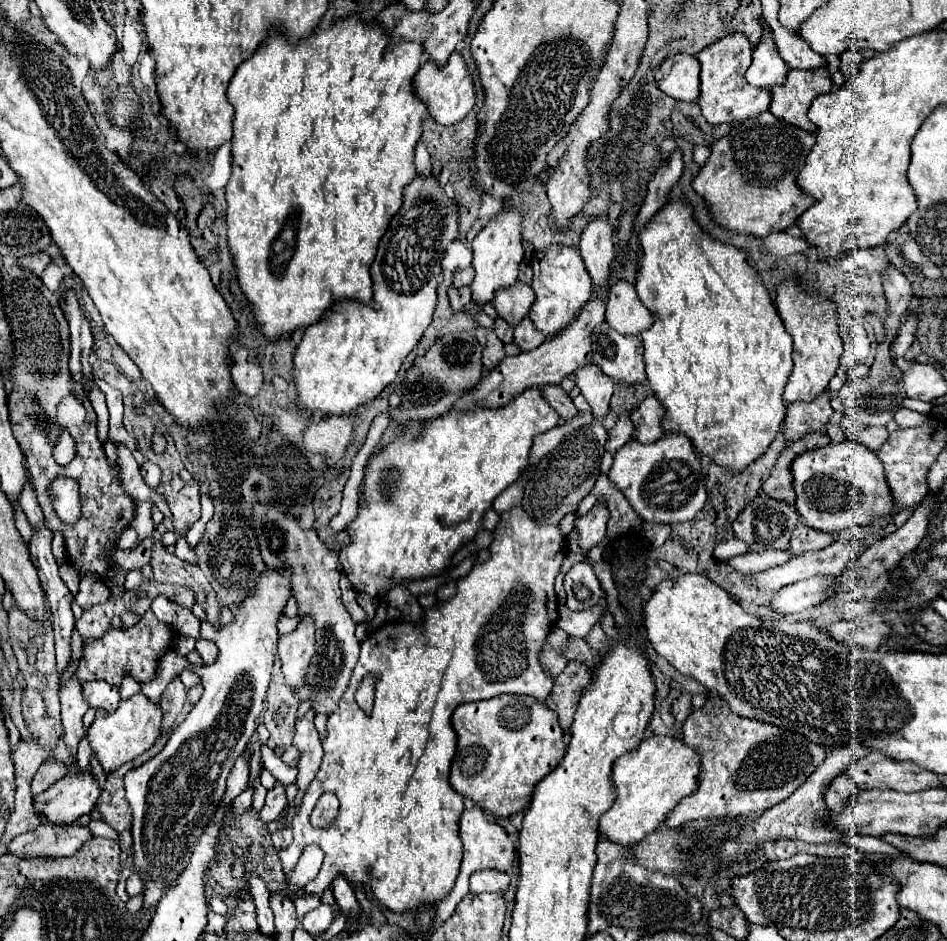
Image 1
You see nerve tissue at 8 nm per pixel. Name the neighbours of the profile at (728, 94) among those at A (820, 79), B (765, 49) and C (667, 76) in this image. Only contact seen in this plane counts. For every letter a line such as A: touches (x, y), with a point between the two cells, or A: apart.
A: touches (770, 99)
B: touches (746, 79)
C: touches (699, 77)

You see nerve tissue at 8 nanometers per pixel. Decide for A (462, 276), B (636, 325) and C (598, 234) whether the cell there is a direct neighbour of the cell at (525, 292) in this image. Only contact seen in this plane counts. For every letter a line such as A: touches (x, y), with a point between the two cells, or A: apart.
A: apart
B: apart
C: apart

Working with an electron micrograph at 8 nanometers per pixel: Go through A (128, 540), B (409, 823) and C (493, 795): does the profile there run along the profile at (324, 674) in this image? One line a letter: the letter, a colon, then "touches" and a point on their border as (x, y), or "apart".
A: apart
B: touches (350, 678)
C: apart

